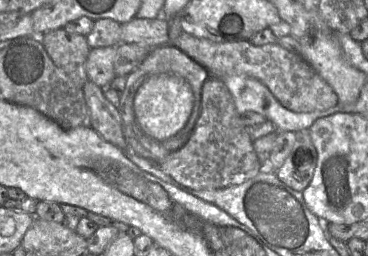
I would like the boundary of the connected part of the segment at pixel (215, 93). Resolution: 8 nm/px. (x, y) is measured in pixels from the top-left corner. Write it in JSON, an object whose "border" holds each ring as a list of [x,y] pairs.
{"border":[[[209,76],[202,86],[200,115],[189,140],[157,165],[177,182],[194,190],[238,185],[265,168],[257,158],[253,140],[236,111],[230,91],[215,76]]]}

